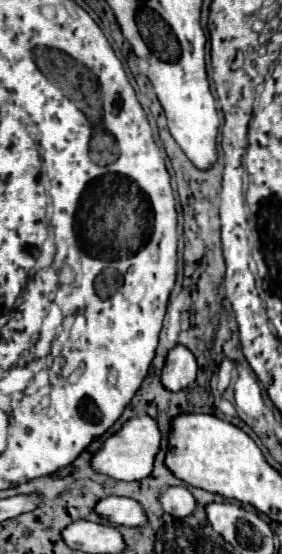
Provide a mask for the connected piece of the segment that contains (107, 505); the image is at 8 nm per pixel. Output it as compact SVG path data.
M116 495L102 497L96 503L94 511L100 517L104 517L108 523L116 523L116 525L124 525L124 527L142 527L146 523L142 505L128 497L116 497Z

